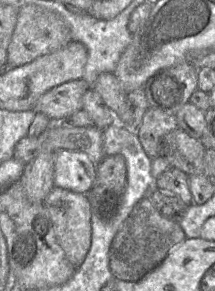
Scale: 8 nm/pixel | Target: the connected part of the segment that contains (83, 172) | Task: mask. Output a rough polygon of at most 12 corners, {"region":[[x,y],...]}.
{"region":[[59,150],[54,185],[88,194],[97,164],[83,152]]}

